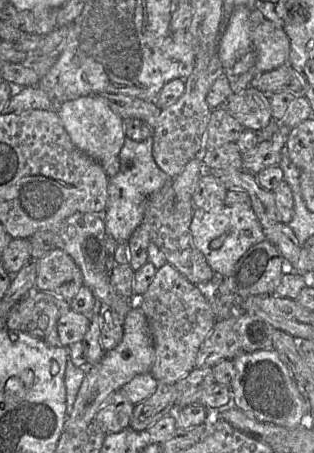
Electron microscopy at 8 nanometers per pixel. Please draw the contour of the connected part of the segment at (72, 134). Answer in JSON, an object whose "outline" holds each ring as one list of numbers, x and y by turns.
{"outline":[[87,95,61,104,57,114,72,143,102,166,118,155,125,133,123,119,115,113,100,95]]}

